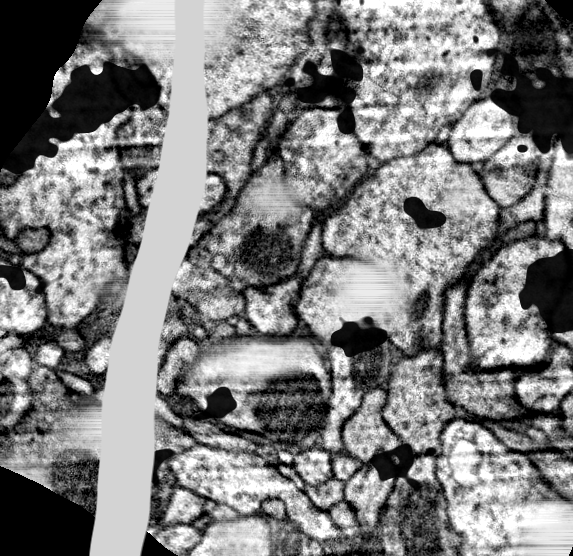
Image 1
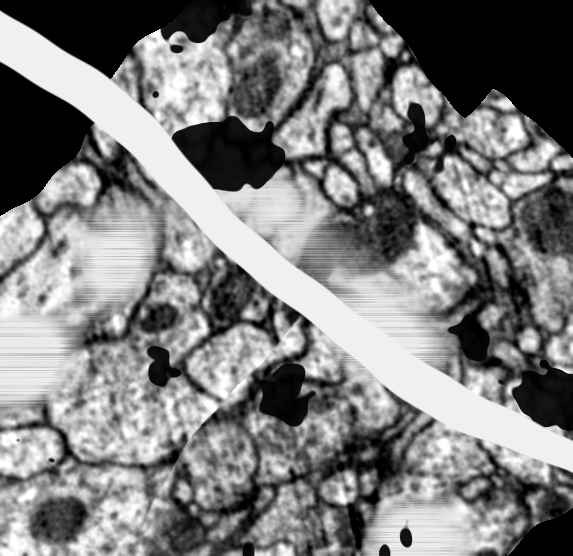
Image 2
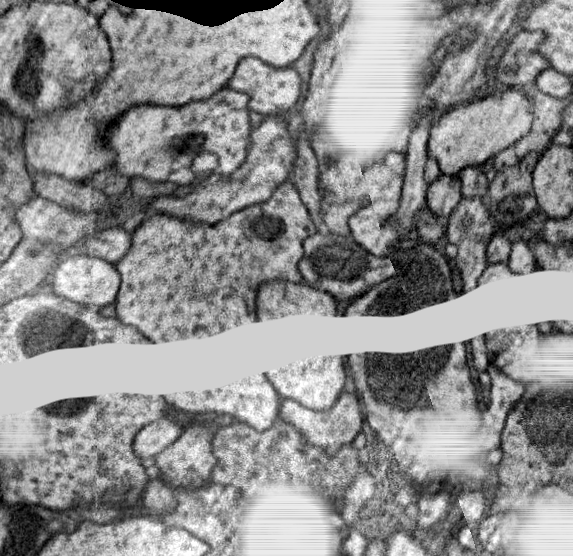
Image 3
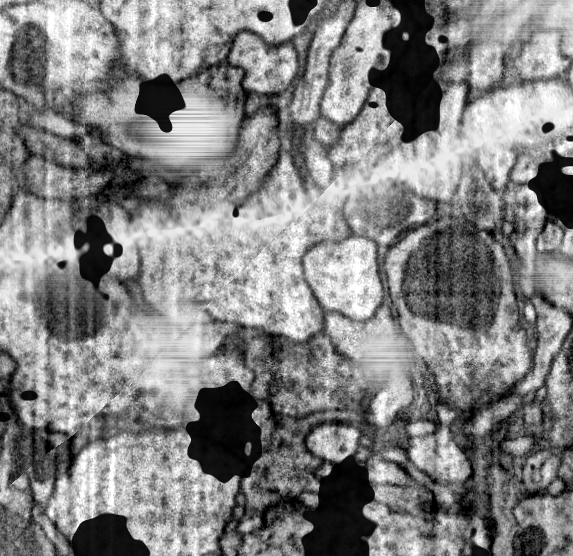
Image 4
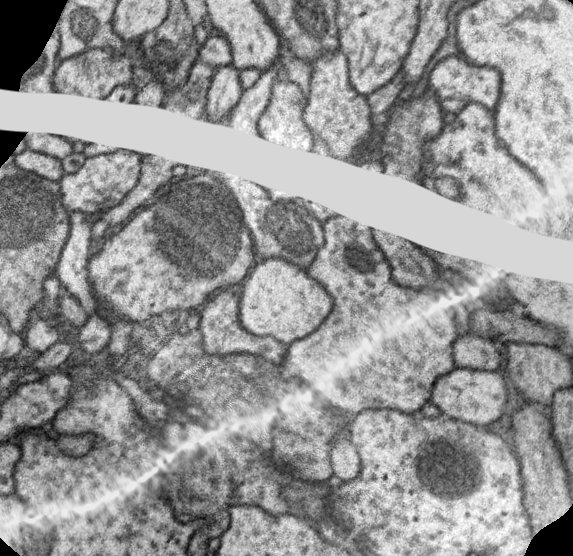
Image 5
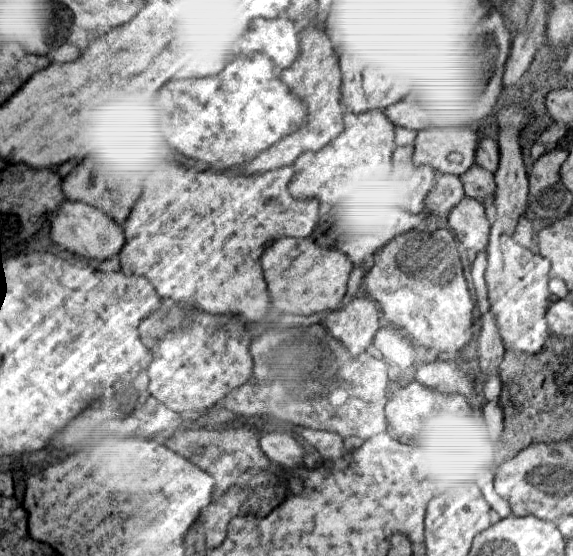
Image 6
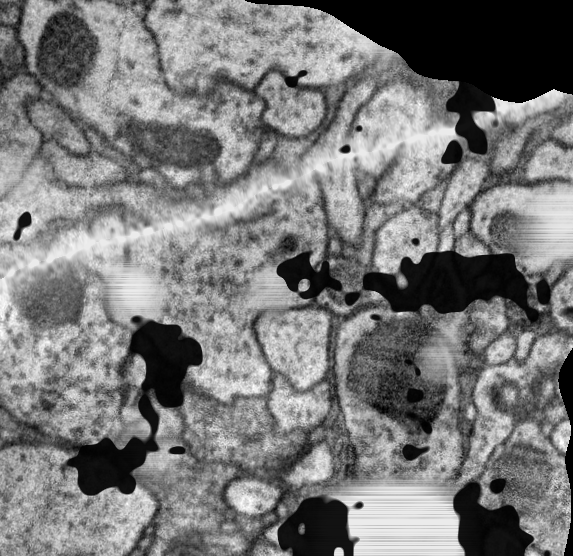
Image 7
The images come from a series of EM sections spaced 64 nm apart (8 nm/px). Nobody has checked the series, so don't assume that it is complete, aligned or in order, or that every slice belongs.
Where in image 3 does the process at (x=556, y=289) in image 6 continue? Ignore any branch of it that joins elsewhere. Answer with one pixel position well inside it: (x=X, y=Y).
(x=521, y=261)

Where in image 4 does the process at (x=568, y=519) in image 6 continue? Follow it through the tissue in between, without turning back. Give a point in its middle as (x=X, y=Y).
(x=570, y=472)

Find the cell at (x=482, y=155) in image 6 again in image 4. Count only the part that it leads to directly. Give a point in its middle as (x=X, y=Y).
(x=527, y=170)

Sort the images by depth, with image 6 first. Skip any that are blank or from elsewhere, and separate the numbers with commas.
6, 1, 2, 5, 3, 4, 7

